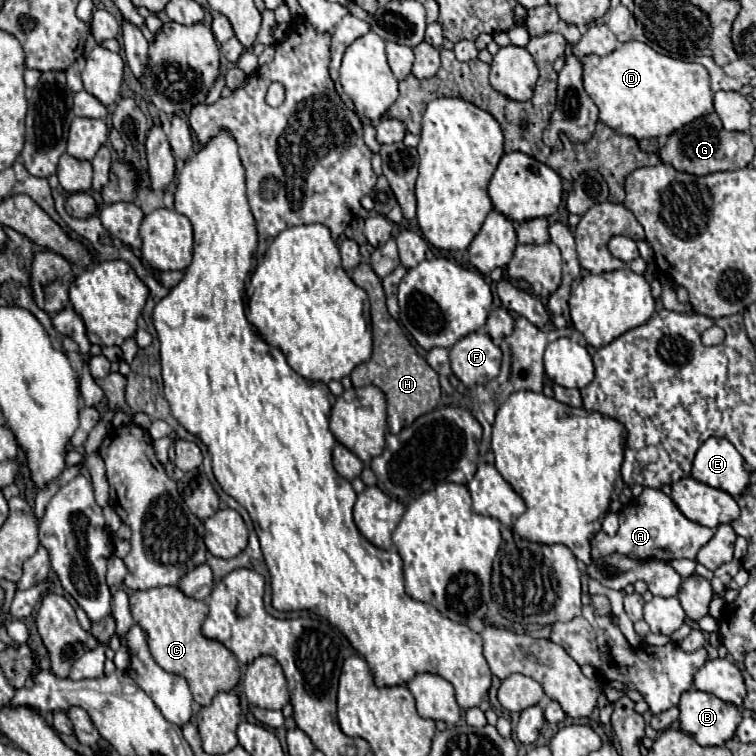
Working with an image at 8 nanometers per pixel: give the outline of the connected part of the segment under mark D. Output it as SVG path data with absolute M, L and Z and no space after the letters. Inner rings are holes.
M627 41L611 55L585 55L581 61L585 91L599 109L599 121L619 135L635 139L669 137L689 121L713 111L713 91L703 65L661 55L641 41Z

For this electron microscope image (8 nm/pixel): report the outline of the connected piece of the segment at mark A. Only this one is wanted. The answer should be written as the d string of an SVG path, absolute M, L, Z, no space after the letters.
M645 487L643 493L619 511L619 531L609 537L599 531L591 541L591 557L601 559L613 553L621 553L633 559L693 559L697 551L713 537L713 529L689 521L669 495L661 489Z

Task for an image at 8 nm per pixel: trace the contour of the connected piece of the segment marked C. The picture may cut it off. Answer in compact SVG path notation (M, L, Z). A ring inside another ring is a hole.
M155 587L145 591L133 591L131 597L133 621L147 633L149 651L153 659L169 673L183 675L189 683L191 695L199 705L211 705L211 699L219 691L231 691L241 677L235 655L219 641L203 637L201 625L209 607L203 601L187 597L179 587Z

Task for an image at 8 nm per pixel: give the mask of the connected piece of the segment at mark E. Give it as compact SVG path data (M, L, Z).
M717 437L707 439L699 447L693 459L691 477L723 489L733 497L739 497L749 487L749 473L743 467L743 457L727 439Z

